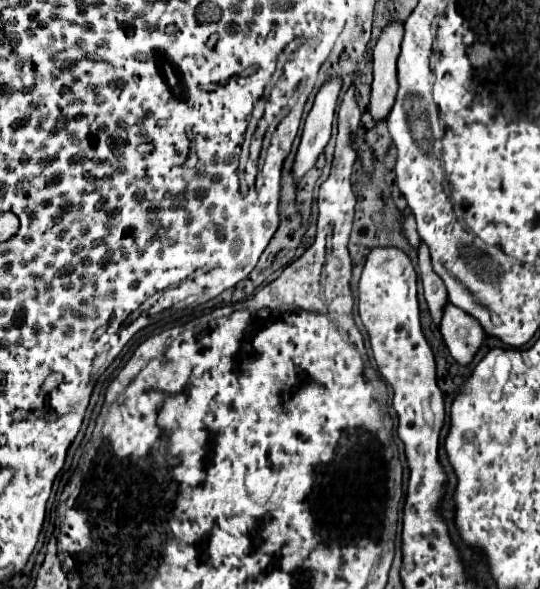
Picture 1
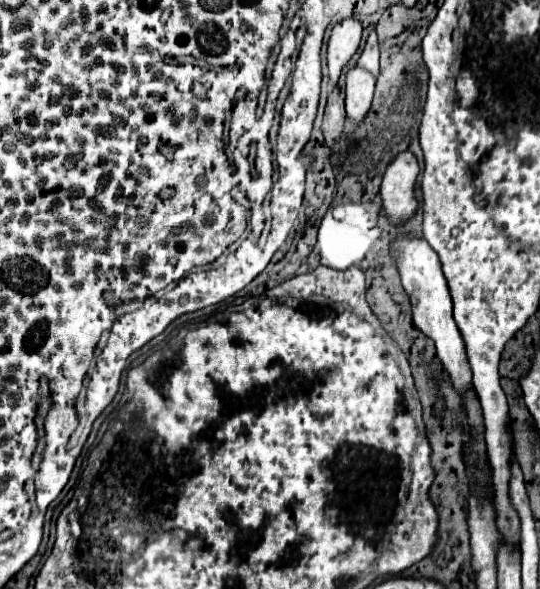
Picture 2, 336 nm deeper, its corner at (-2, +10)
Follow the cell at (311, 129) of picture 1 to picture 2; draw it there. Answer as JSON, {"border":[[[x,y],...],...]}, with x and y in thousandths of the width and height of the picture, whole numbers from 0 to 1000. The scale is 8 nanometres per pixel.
{"border":[[[659,29],[633,32],[615,46],[607,70],[607,117],[611,134],[619,141],[626,138],[637,107],[644,107],[648,97],[663,87],[667,66],[670,66],[670,39]]]}

